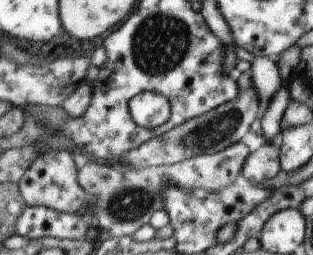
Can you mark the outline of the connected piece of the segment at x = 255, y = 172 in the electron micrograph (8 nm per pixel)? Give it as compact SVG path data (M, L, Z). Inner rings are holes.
M265 141L253 152L249 152L244 159L242 174L253 185L262 186L265 180L274 176L279 167L279 145Z

